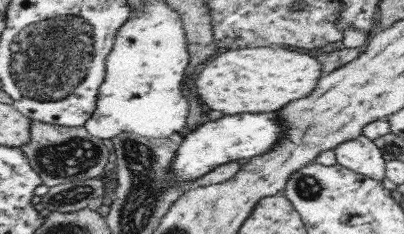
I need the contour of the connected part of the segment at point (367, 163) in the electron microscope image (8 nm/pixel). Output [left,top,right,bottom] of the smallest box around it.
[335,135,385,180]

